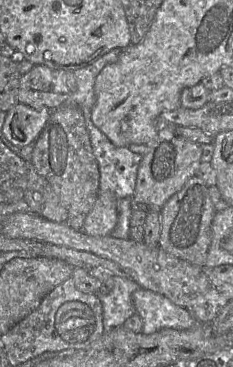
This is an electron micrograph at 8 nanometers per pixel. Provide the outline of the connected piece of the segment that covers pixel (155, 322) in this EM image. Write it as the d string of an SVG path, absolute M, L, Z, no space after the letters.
M148 289L136 290L132 294L132 302L143 321L142 332L147 335L165 328L189 330L200 324L186 308Z

